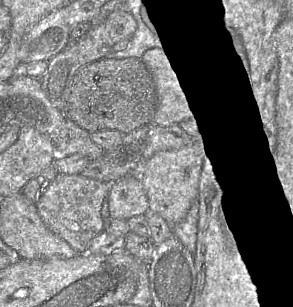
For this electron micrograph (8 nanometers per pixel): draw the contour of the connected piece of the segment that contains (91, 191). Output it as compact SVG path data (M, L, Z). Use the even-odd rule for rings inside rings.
M59 173L36 204L38 212L55 234L78 253L87 253L91 240L104 231L101 214L103 202L108 199L111 184L82 175Z

